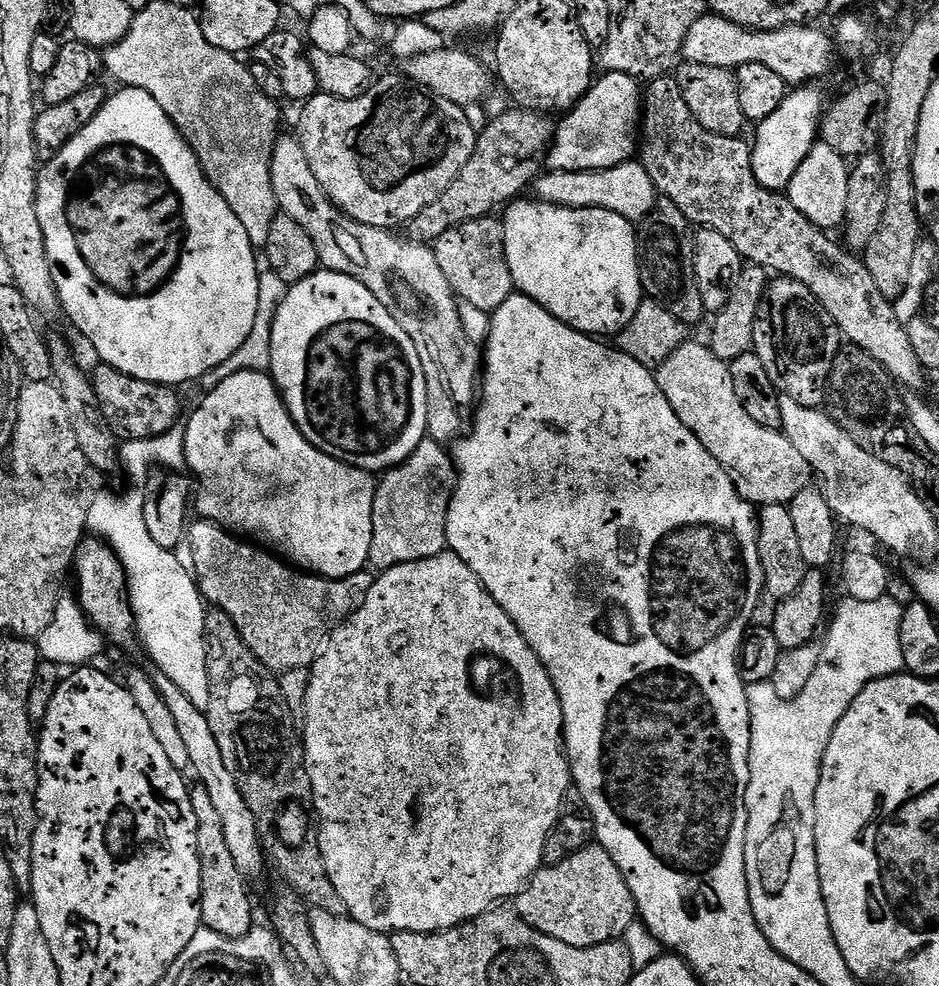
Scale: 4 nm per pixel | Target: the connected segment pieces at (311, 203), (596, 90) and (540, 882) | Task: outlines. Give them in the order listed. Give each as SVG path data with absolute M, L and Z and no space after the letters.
M284 134L276 141L276 149L272 155L272 185L277 209L283 215L294 218L294 222L298 222L298 226L302 226L302 230L310 234L314 250L318 250L320 268L346 274L362 282L362 286L366 286L366 290L370 290L370 294L374 294L374 298L378 298L378 302L382 302L382 306L386 306L386 310L390 310L390 314L398 318L398 326L402 326L402 330L410 334L410 342L414 342L418 358L422 358L422 370L426 374L428 436L441 442L455 442L467 436L472 430L478 407L478 385L482 380L482 352L477 344L466 338L466 329L462 326L460 317L461 301L453 294L450 282L446 282L446 274L442 274L438 266L435 251L429 245L411 238L396 236L400 234L395 231L366 226L346 215L328 197L326 190L318 186L318 178L314 178L314 170L310 170L310 161L306 158L306 150L302 150L302 142L295 135Z
M604 72L575 108L556 124L556 135L548 149L547 167L554 172L593 172L627 164L638 152L638 129L642 124L642 84L635 76Z
M596 842L562 862L537 870L523 892L515 897L514 911L534 930L558 938L566 946L579 948L620 940L638 918L634 894L630 894L622 870L618 870L614 858Z

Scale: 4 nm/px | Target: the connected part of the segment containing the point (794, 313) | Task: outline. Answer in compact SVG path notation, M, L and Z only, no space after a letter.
M782 275L769 279L754 322L752 347L781 396L794 398L807 408L820 408L827 401L828 379L842 347L840 327L802 282Z

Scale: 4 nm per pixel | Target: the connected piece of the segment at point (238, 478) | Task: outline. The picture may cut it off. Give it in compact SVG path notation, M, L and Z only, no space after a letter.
M268 372L234 374L203 398L184 428L184 458L200 479L200 489L194 492L195 511L197 508L203 519L213 520L224 531L271 550L309 574L341 580L365 571L374 534L377 481L373 473L330 458L330 454L322 454L311 444L298 430Z

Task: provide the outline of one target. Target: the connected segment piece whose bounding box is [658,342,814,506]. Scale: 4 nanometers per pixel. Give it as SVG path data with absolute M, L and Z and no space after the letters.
M686 342L658 369L658 379L662 394L666 394L666 402L674 406L674 414L682 418L682 422L710 450L710 454L724 469L726 469L736 482L738 494L744 500L749 500L753 506L765 504L791 505L793 498L802 494L804 488L813 483L814 473L812 467L798 454L794 442L785 438L783 431L763 428L746 414L746 406L738 402L738 394L734 394L734 378L730 378L730 370L725 361L719 360L707 343L692 344Z

